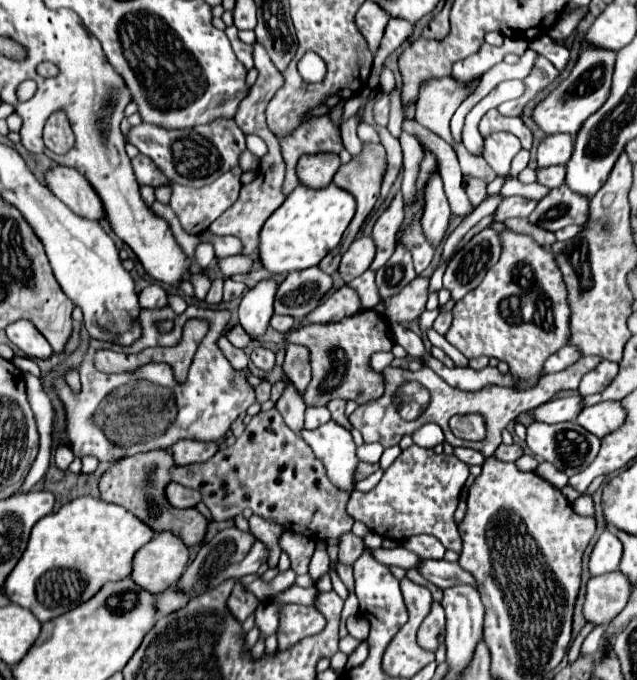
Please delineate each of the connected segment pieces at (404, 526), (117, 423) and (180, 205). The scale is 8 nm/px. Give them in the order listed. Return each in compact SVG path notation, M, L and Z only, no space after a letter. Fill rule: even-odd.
M410 445L384 471L384 477L372 491L354 491L348 501L348 513L380 537L406 541L412 535L428 533L438 537L446 549L462 551L462 537L454 513L468 475L470 467L458 461L458 457L436 455L432 449Z
M194 305L188 307L182 315L174 315L170 307L142 309L140 323L144 335L132 347L122 347L122 345L92 339L90 349L84 353L84 361L80 365L82 393L74 395L64 379L56 381L56 391L66 405L66 417L68 417L66 435L74 455L78 457L94 455L102 463L114 463L118 461L118 457L128 457L150 449L168 449L174 445L174 441L182 437L200 439L200 441L218 441L220 437L224 437L230 425L238 419L238 415L244 413L256 401L254 387L250 387L246 381L246 375L250 371L248 369L236 371L222 355L222 351L216 347L216 339L224 333L228 321L230 321L228 311L204 309ZM188 317L210 317L210 329L194 353L188 381L184 385L176 383L172 369L166 363L150 363L140 367L136 373L128 373L128 375L138 375L138 379L130 381L120 389L110 391L110 375L94 367L94 353L98 349L140 353L144 347L152 347L150 343L180 343L182 329ZM164 319L172 319L174 323L172 331L168 333L162 333L156 327L156 323Z
M232 167L230 171L226 171L224 175L220 175L214 183L204 185L202 189L190 189L190 187L182 187L182 185L172 185L172 199L170 199L170 207L176 211L184 231L188 235L200 235L204 233L212 221L216 221L236 199L240 193L240 175L242 169L240 167Z

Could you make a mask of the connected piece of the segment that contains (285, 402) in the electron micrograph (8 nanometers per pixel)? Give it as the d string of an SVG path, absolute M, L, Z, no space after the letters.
M288 383L288 389L284 391L284 395L278 399L276 409L282 413L284 423L296 433L300 435L304 429L304 411L306 411L306 403L300 397L300 393L296 391L296 387L292 387L292 383Z

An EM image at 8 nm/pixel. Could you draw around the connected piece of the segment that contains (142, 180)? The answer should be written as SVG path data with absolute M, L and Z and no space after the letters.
M136 155L132 159L132 167L134 167L134 175L136 175L136 181L140 185L152 185L152 187L158 187L158 185L166 185L170 183L162 171L154 165L154 161L150 161L150 157L146 155Z

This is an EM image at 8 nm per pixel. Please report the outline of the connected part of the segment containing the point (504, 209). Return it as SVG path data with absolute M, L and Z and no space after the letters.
M506 197L498 209L496 209L496 217L494 221L504 221L504 219L510 219L510 217L528 217L534 207L538 205L536 199L526 199L526 197Z

